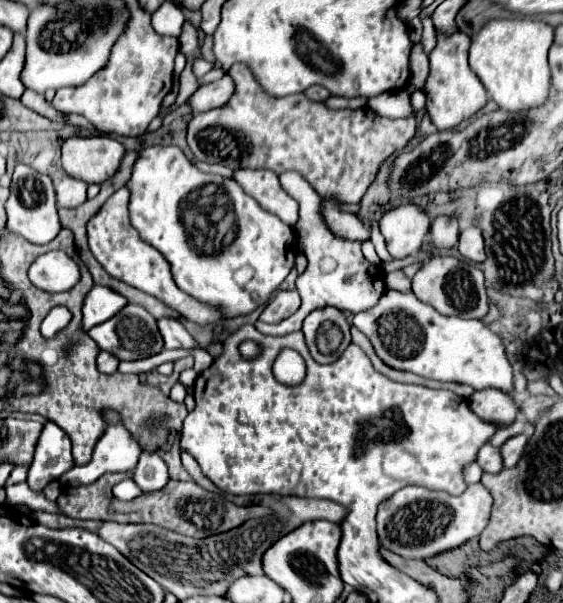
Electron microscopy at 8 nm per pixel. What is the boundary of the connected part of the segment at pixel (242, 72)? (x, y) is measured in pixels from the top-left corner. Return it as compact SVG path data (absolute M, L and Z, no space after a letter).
M233 64L227 72L235 82L235 92L231 100L215 110L195 114L189 122L187 142L197 160L209 164L225 164L231 170L237 168L267 168L275 174L283 174L295 170L303 174L309 184L317 190L323 200L335 198L349 204L359 204L361 196L373 182L381 162L389 158L395 150L407 146L407 142L415 136L415 118L391 120L375 114L371 108L359 110L329 110L323 102L311 102L303 94L291 94L285 98L267 96L261 86L253 80L253 74L245 68L245 64Z

